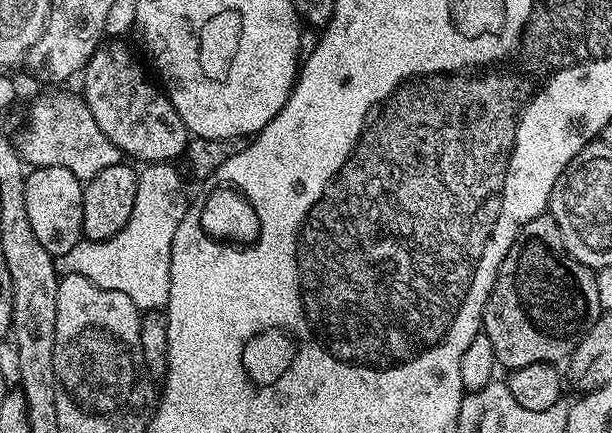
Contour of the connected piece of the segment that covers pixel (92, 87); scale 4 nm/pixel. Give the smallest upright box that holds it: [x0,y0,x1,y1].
[82,41,188,165]

